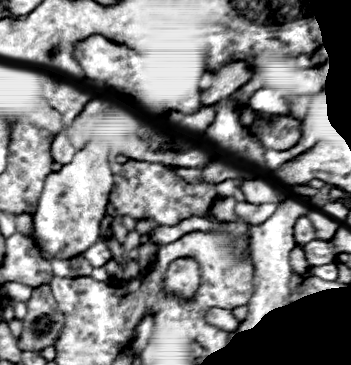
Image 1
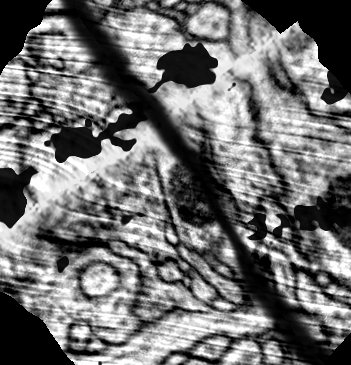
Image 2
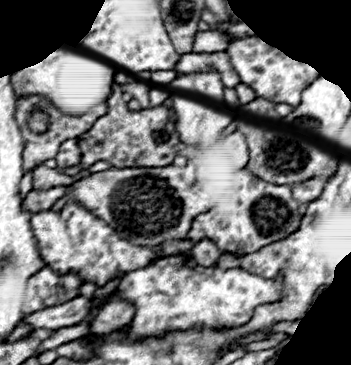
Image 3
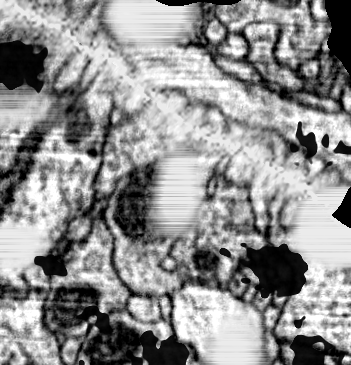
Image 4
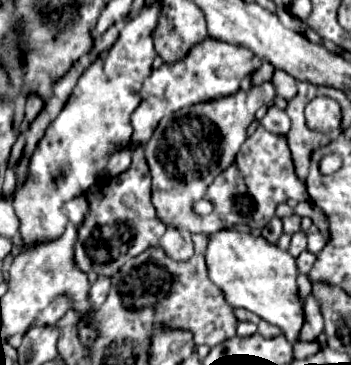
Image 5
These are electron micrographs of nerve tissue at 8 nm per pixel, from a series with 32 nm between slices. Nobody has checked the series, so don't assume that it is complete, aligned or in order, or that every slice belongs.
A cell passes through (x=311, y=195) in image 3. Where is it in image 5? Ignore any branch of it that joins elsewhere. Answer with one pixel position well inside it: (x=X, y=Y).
(x=99, y=292)

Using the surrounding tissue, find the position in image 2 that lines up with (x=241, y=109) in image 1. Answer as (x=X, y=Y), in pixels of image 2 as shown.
(x=265, y=249)

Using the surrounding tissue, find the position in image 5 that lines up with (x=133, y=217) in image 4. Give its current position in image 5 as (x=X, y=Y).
(x=170, y=158)

